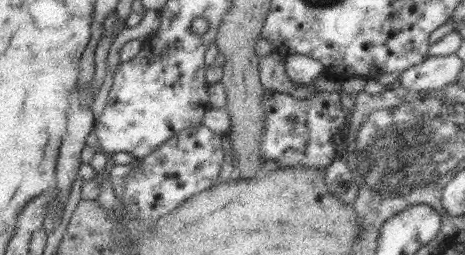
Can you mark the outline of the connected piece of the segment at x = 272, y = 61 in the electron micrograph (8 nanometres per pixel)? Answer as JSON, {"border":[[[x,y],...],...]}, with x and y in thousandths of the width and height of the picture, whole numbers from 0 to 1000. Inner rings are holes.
{"border":[[[591,204],[555,227],[553,294],[570,357],[617,365],[634,388],[665,388],[680,361],[667,329],[637,337],[611,275],[611,231]]]}

